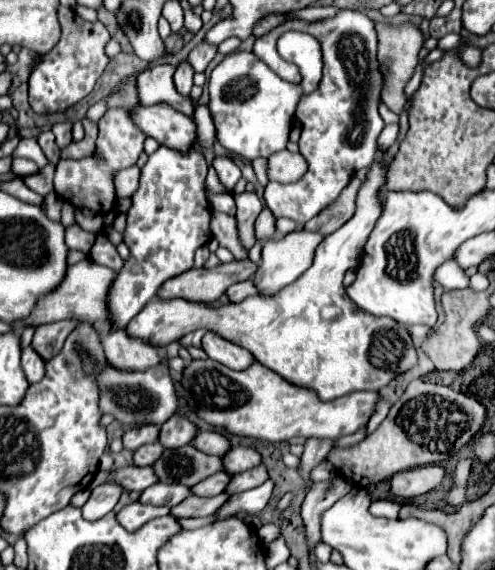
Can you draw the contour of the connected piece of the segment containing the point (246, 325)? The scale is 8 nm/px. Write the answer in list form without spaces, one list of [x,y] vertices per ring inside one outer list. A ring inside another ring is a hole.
[[[375,160],[367,182],[359,190],[355,216],[321,242],[313,266],[279,294],[261,298],[249,296],[241,302],[225,302],[219,306],[185,298],[153,298],[153,302],[127,324],[129,336],[143,338],[163,348],[197,328],[205,328],[247,348],[257,362],[277,372],[287,382],[313,388],[323,400],[335,400],[357,390],[381,390],[417,364],[415,346],[409,332],[393,318],[373,316],[351,302],[343,278],[349,268],[359,264],[363,246],[381,216],[379,190],[383,186],[385,170],[383,164]]]

